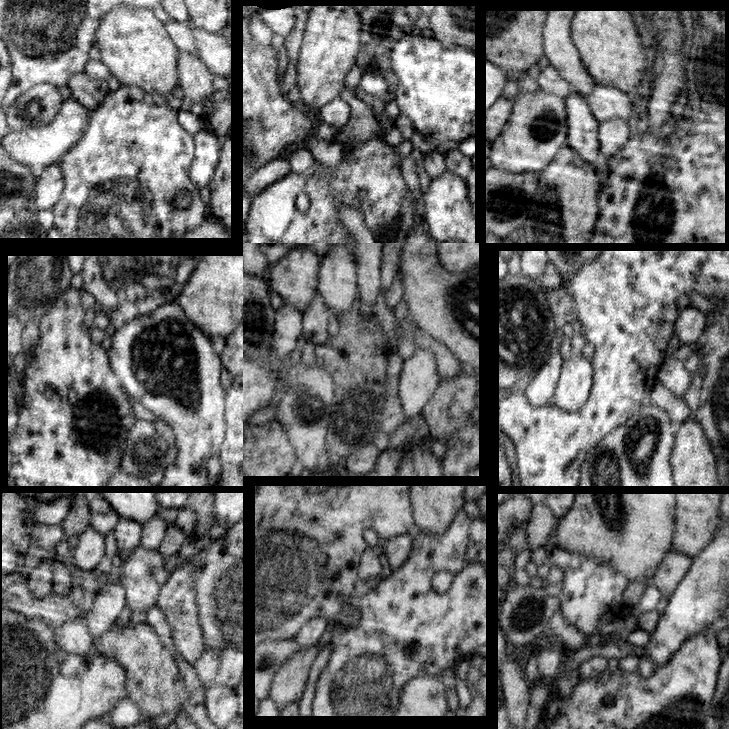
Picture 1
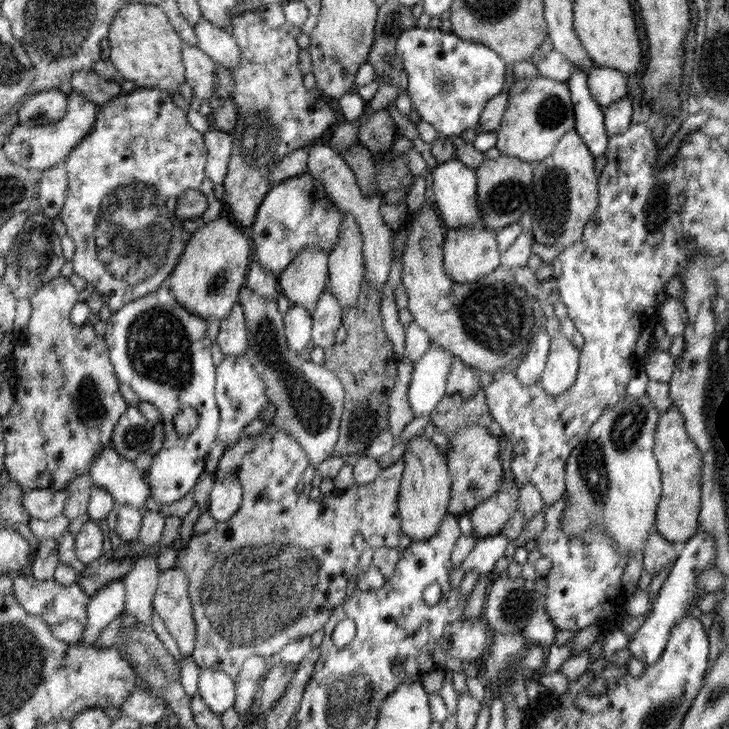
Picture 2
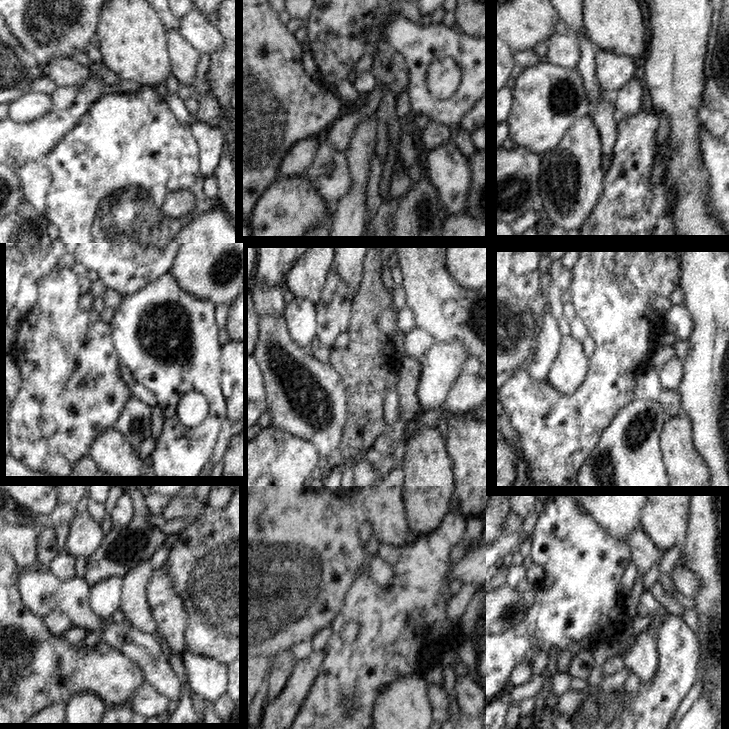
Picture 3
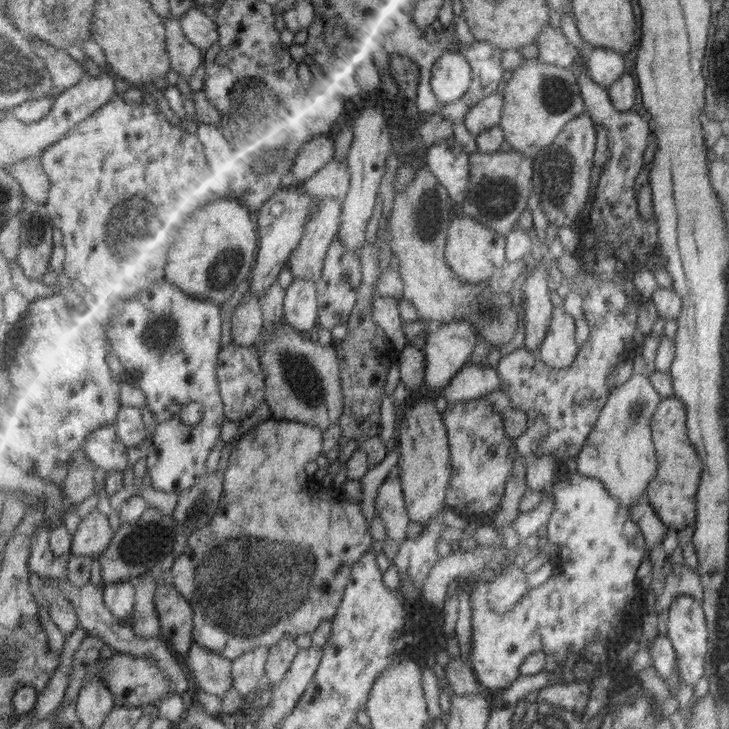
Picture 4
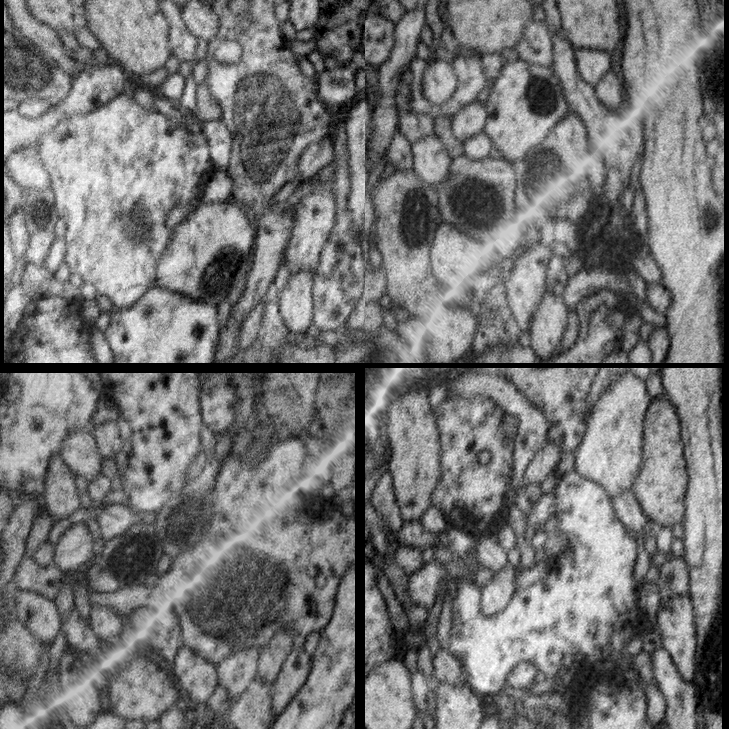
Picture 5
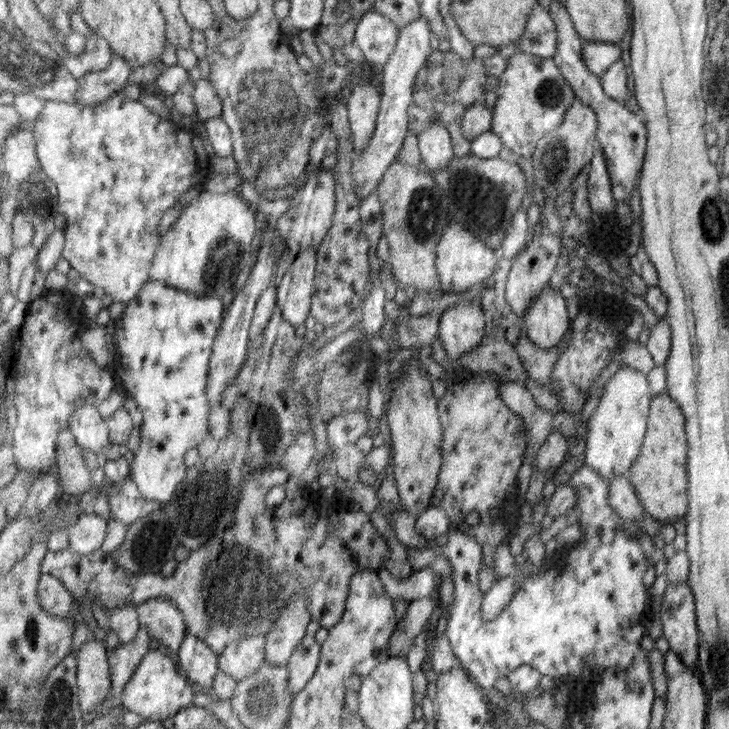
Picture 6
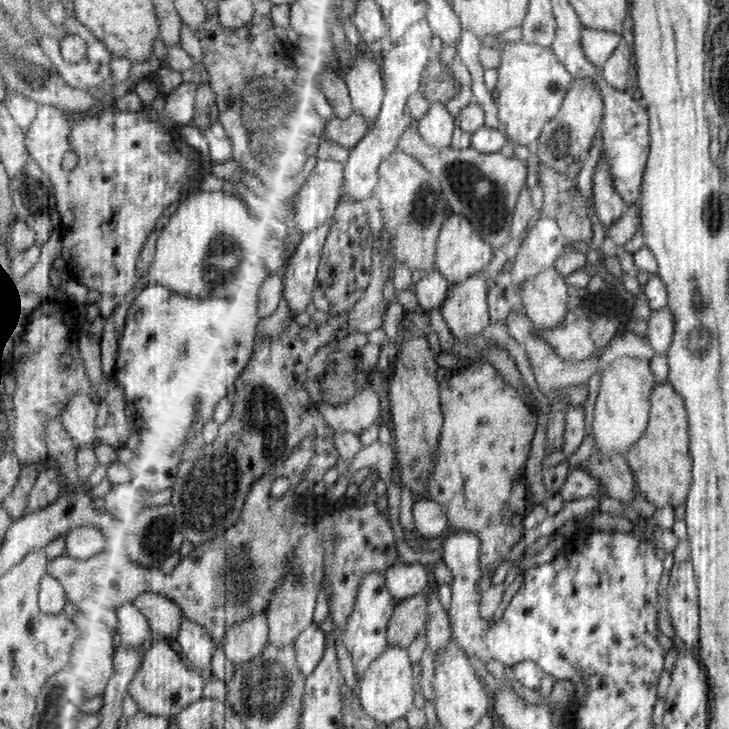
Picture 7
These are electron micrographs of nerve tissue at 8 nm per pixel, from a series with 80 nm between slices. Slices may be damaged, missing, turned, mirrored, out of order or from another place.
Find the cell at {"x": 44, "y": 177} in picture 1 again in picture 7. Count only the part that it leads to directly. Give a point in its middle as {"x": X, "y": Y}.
{"x": 10, "y": 148}

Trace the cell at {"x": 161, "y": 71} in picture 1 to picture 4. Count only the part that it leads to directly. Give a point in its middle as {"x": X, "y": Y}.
{"x": 125, "y": 25}

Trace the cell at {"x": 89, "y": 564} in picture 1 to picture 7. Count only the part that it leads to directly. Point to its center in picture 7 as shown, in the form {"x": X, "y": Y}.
{"x": 84, "y": 543}

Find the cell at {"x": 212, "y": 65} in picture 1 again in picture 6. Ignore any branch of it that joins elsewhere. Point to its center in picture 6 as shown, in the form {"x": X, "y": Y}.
{"x": 197, "y": 11}

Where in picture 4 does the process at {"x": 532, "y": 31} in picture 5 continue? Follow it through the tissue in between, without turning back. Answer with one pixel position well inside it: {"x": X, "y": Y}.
{"x": 553, "y": 48}

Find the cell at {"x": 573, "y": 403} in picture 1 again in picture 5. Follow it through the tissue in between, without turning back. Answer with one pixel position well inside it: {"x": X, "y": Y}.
{"x": 551, "y": 321}

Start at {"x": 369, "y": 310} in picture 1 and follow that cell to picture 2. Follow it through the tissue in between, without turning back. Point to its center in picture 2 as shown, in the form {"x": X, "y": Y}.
{"x": 337, "y": 179}

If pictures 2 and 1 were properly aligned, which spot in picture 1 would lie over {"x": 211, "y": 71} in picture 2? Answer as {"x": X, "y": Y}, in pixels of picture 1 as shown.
{"x": 198, "y": 66}

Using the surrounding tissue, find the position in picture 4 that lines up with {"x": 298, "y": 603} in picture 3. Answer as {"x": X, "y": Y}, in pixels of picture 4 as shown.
{"x": 297, "y": 598}

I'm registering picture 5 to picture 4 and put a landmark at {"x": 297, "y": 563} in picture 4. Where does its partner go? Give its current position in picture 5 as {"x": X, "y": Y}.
{"x": 286, "y": 573}

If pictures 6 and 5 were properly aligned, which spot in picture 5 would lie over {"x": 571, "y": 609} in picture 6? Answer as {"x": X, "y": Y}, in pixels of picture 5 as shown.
{"x": 568, "y": 609}

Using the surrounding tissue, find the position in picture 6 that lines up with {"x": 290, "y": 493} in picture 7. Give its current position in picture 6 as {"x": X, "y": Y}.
{"x": 288, "y": 500}

